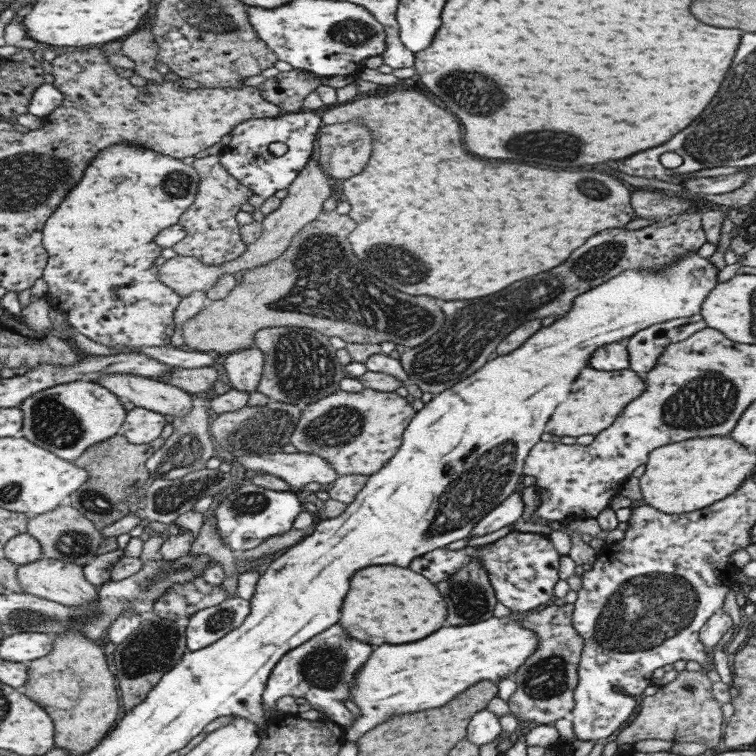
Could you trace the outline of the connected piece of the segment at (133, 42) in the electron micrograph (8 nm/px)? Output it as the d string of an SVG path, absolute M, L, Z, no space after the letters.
M136 29L121 40L121 54L134 62L137 76L147 80L149 84L161 84L165 79L155 70L158 56L158 46L153 42L153 32L150 29Z

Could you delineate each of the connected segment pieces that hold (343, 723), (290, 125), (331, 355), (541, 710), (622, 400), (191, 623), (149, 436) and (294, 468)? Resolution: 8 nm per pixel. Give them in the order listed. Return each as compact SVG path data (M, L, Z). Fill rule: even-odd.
M333 624L312 639L302 643L297 648L287 651L275 664L267 678L261 697L263 720L269 720L269 712L275 707L275 702L283 696L303 698L305 707L318 712L325 712L332 723L342 728L349 728L354 724L353 716L347 709L347 702L351 702L349 690L353 688L354 675L366 664L373 646L365 642L355 642L349 634L339 626Z
M300 110L284 112L278 117L245 120L231 130L229 144L218 156L219 163L239 185L250 192L246 203L257 209L278 190L287 189L301 168L307 165L313 148L318 145L316 137L321 126L319 116L312 111ZM274 142L287 145L287 152L283 156L272 156L268 152L269 144Z
M269 327L257 330L253 346L263 354L262 372L256 392L270 401L294 404L301 410L305 405L340 392L339 382L347 376L328 337L310 328Z
M548 603L519 620L528 630L533 630L538 639L535 652L513 676L515 691L507 700L509 713L519 721L527 720L531 725L548 725L559 718L568 717L573 710L573 695L577 685L577 668L584 641L575 633L571 625L572 605Z
M583 368L573 382L573 388L569 392L569 398L561 402L553 414L549 416L545 424L545 432L551 432L553 436L583 436L605 430L615 420L615 417L623 410L631 400L641 395L645 384L642 376L633 370L623 369L615 372L595 372L591 368Z
M234 596L189 616L184 633L186 651L206 648L238 628L248 614L248 607L248 601Z
M135 406L126 412L122 423L125 429L124 437L131 444L148 444L159 436L161 428L168 421L162 414Z
M277 451L264 455L237 455L232 459L247 470L279 477L293 489L301 488L309 482L317 482L326 488L338 477L335 470L328 466L327 460L307 452Z

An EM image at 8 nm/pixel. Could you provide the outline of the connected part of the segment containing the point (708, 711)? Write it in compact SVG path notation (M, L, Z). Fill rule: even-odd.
M704 667L701 668L701 673L685 669L677 672L674 680L659 686L653 695L639 700L639 712L615 738L617 746L633 745L641 740L665 740L673 743L703 741L707 746L706 753L713 754L712 750L716 749L721 741L725 721L719 709L721 703L711 694L711 682L706 676L707 671Z

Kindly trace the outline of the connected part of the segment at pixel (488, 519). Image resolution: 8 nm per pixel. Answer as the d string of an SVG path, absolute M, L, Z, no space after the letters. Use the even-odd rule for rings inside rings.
M522 486L515 488L513 493L509 494L505 500L501 501L493 510L489 511L479 522L476 522L473 529L470 530L471 536L483 536L489 532L495 532L503 526L516 522L523 512L523 502L521 501Z

